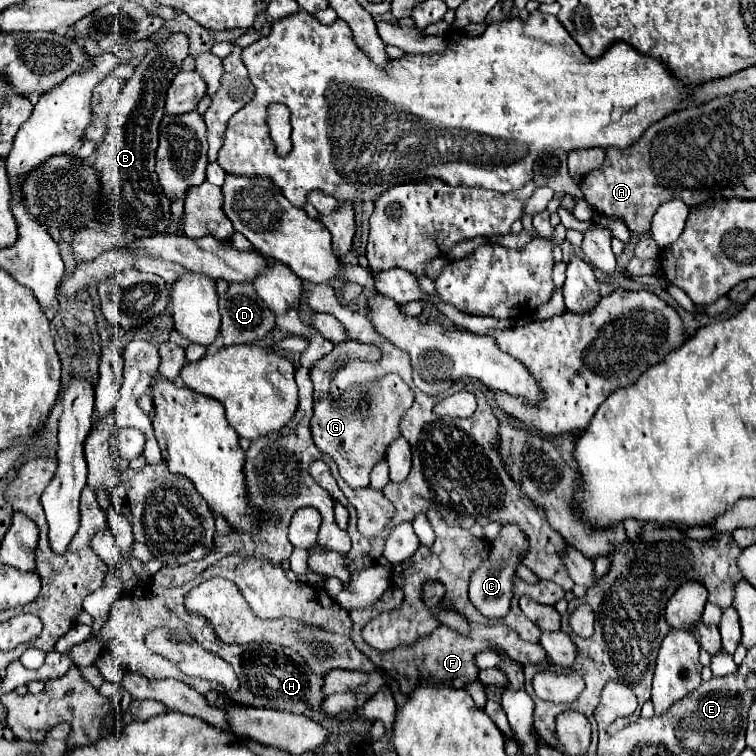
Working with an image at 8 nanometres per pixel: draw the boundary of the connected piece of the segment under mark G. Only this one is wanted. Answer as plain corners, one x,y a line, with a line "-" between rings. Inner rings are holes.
348,340
342,344
336,344
330,354
320,358
312,370
310,378
314,384
314,418
312,418
312,436
320,452
328,454
340,470
340,476
346,480
352,488
364,488
368,486
368,474
376,466
376,460
382,460
386,456
388,444
392,440
400,438
400,420
404,412
414,404
414,392
400,380
400,376
384,376
382,380
376,380
372,384
372,392
362,392
360,388
350,388
344,394
344,400
340,404
332,404
332,398
328,394
332,376
336,370
352,360
354,356
358,360
374,362
374,350
378,350
372,344
360,344
356,340
-
398,390
402,392
398,394
-
402,400
402,406
394,406
392,402
-
396,432
396,436
394,436

